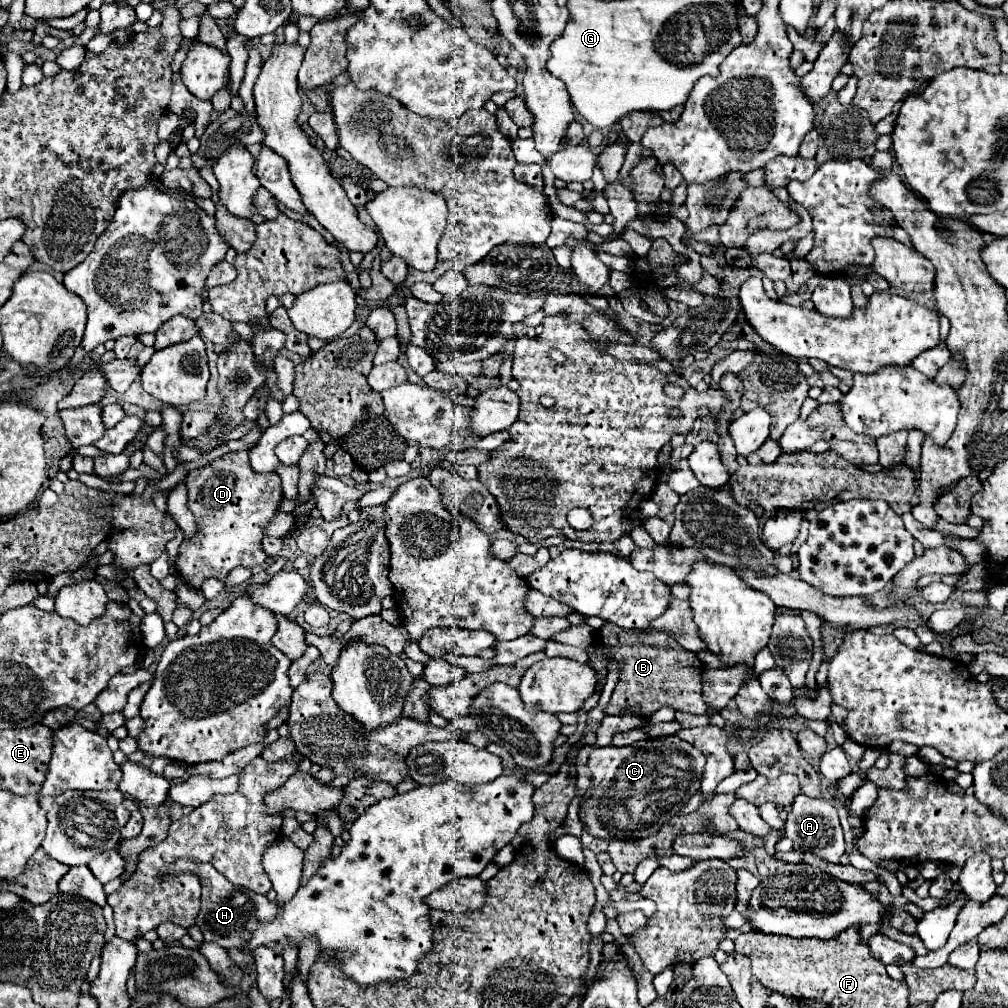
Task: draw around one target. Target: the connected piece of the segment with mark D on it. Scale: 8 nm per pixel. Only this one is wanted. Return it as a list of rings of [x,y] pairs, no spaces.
[[[236,451],[224,455],[222,459],[216,459],[214,463],[202,469],[190,471],[186,477],[186,485],[188,485],[188,509],[196,517],[198,531],[194,533],[194,537],[184,539],[180,545],[178,557],[174,561],[178,575],[188,585],[200,589],[202,583],[210,577],[224,581],[234,567],[252,569],[262,565],[266,561],[266,553],[262,549],[262,537],[264,537],[262,529],[274,517],[282,501],[282,485],[278,473],[256,473],[248,461],[248,451]]]

